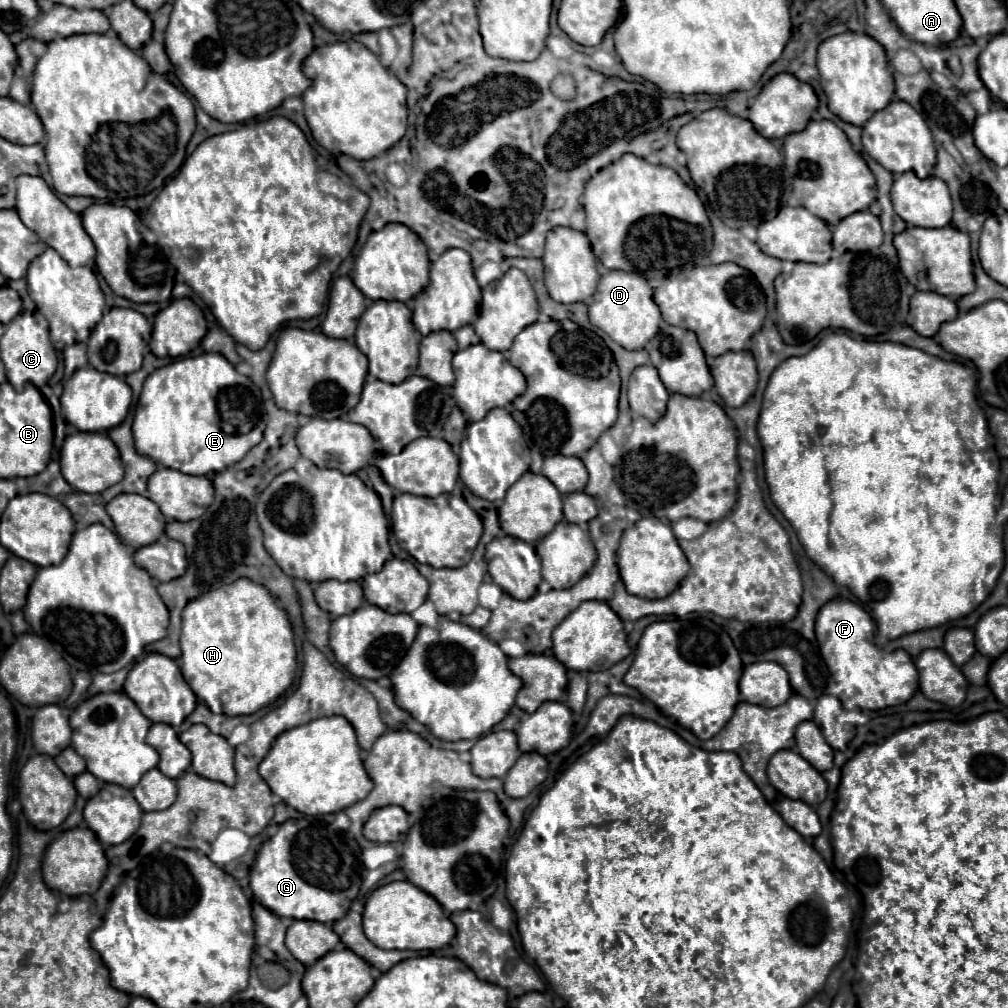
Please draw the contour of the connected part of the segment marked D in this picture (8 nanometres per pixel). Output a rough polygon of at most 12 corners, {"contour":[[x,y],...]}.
{"contour":[[609,271],[589,321],[633,351],[657,335],[661,311],[639,273]]}

